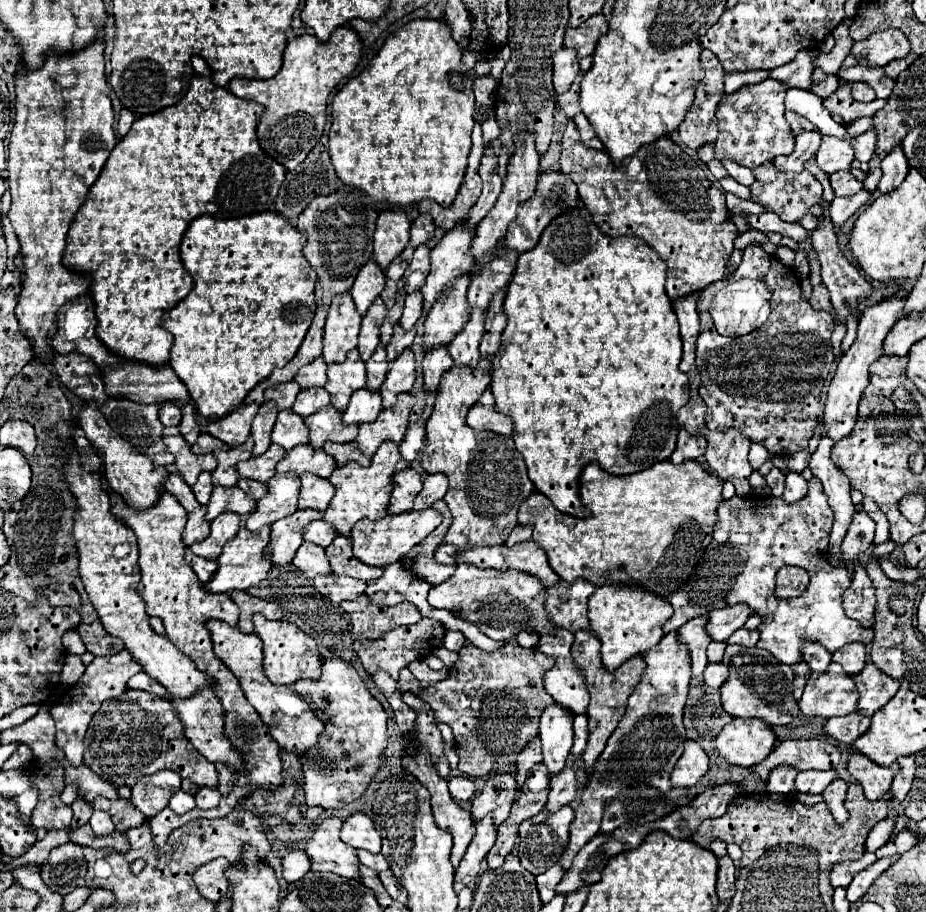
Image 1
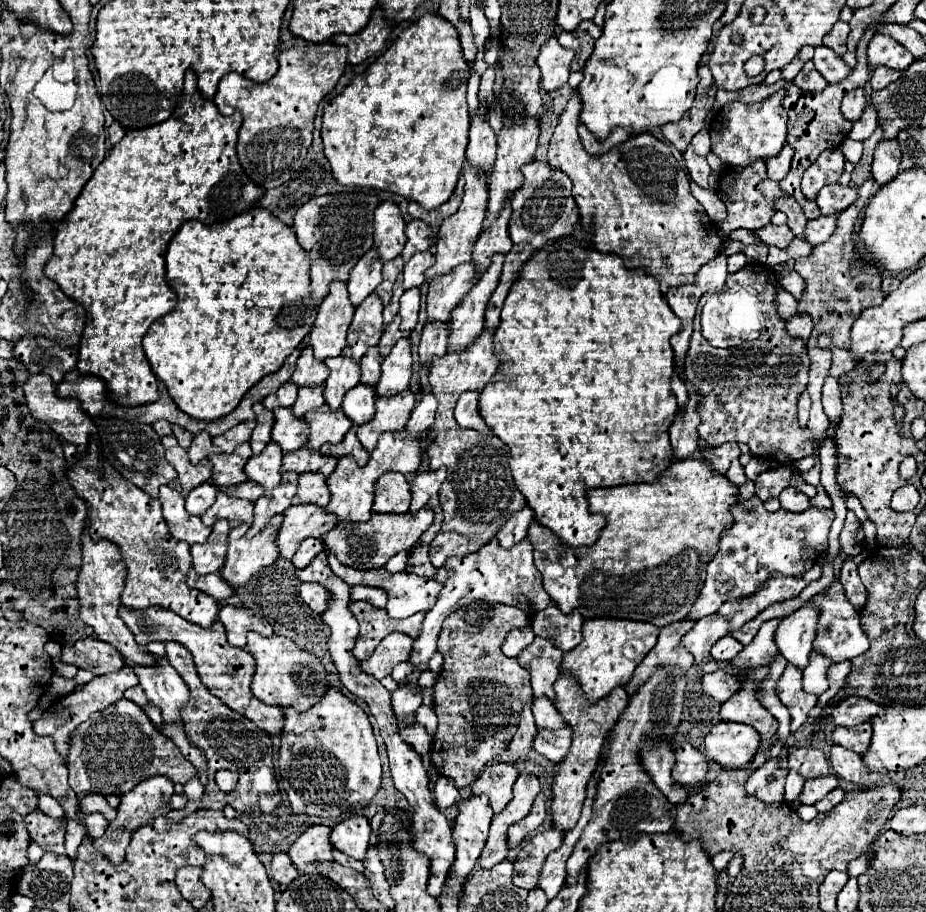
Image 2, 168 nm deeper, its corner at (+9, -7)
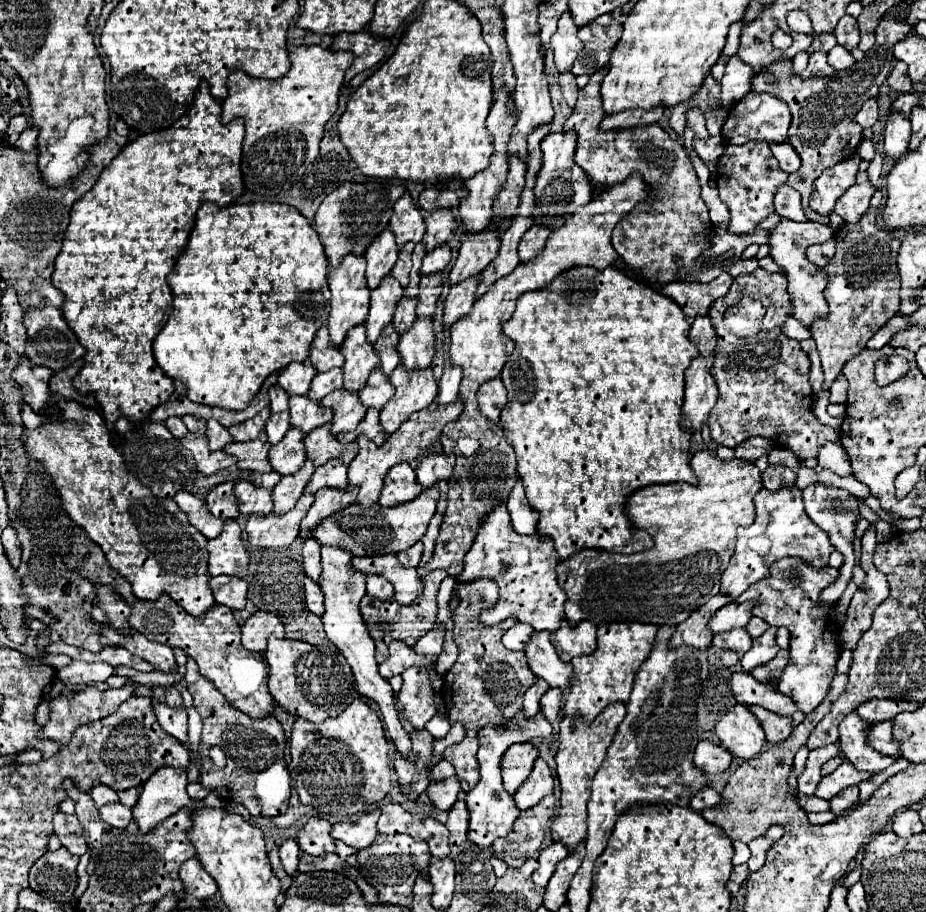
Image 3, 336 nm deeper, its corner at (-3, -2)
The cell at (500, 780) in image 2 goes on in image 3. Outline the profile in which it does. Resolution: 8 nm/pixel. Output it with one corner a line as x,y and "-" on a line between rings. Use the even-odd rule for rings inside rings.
512,744
500,762
502,768
502,780
504,780
504,788
514,796
516,790
520,788
520,784
524,784
524,780
528,778
528,774
534,768
534,762
538,758
538,750
530,744

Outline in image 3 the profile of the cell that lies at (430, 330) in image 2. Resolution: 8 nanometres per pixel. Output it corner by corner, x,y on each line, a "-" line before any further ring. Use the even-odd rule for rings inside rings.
478,276
476,278
468,278
456,286
450,288
446,300
444,300
444,328
450,328
454,322
458,322
460,318
464,318
472,304
474,304
474,292
478,286

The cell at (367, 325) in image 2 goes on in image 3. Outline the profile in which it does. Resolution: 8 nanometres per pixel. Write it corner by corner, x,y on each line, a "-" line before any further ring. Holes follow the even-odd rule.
386,276
382,284
372,292
370,314
366,320
366,336
370,344
374,344
380,338
382,330
392,322
400,298
402,298
402,286
392,276

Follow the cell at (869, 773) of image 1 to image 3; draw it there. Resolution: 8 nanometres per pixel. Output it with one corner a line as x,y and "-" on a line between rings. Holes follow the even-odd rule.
856,712
848,714
848,718
844,718
844,722
840,724
840,750
858,770
874,774
892,766
896,760
890,756
882,756
864,742
864,730
868,726
870,724
860,720

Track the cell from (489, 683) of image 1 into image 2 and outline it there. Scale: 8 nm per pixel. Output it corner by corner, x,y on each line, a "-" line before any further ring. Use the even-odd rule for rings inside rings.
506,605
496,607
494,621
490,621
490,625
482,629
470,627
464,621
464,611
454,611
454,615
448,615
444,619
444,627
442,627
440,641
438,641
438,651
444,655
444,665
434,683
434,713
438,717
438,729
434,735
430,757
432,757
432,765
436,767
436,771
442,777
454,779
458,789
474,783
480,771
484,771
484,767
488,765
488,761
500,759
500,755
508,749
508,743
512,741
512,735
516,733
516,729
498,729
498,727
518,725
520,717
516,715
520,715
526,703
534,701
528,671
520,667
516,659
510,659
502,655
500,651
500,643
504,641
506,633
514,625
526,625
526,623
530,623
530,619
526,617
524,611
516,607
506,607

